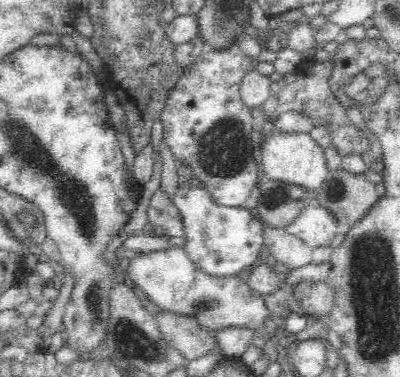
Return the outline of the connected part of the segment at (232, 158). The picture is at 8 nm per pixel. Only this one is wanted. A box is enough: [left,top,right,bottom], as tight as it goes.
[159,48,258,206]

